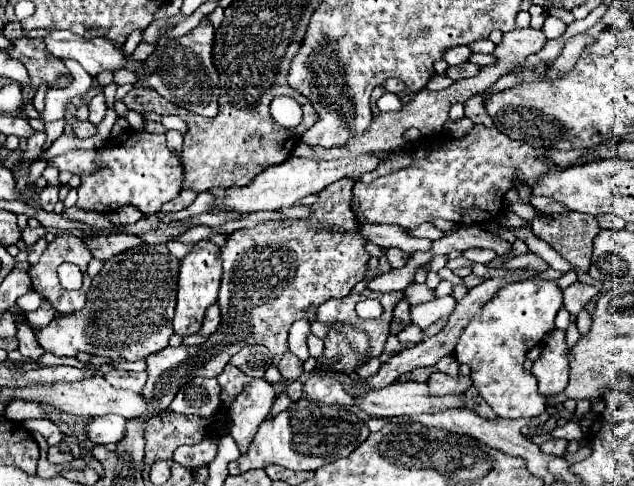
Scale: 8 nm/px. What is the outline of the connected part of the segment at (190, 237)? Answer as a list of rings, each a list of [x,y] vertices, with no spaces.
[[[198,225],[189,229],[189,231],[186,231],[183,234],[183,237],[179,237],[179,239],[181,239],[181,242],[183,243],[197,243],[214,234],[215,232],[210,227]]]

